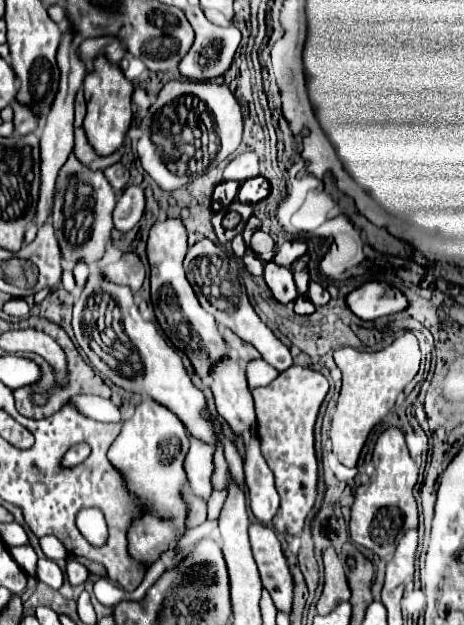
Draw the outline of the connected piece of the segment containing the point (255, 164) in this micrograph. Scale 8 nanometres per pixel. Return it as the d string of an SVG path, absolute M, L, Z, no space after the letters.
M243 152L243 154L239 154L223 170L223 178L225 180L245 182L245 180L255 178L255 176L259 176L259 158L257 158L255 152Z

